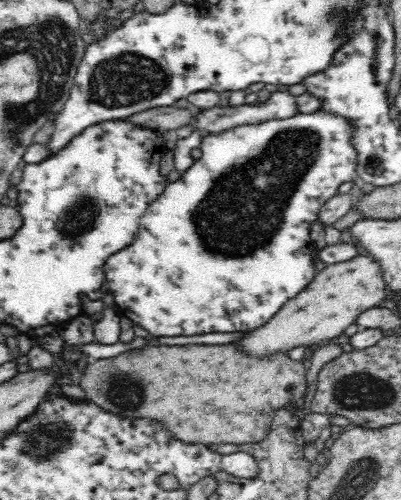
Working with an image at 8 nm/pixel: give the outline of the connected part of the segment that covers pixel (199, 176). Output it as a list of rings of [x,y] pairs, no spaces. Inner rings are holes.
[[[326,111],[298,113],[296,116],[280,120],[269,120],[258,124],[240,125],[230,130],[212,134],[201,140],[201,157],[187,168],[181,177],[166,186],[166,192],[150,204],[150,210],[142,216],[138,240],[130,246],[122,248],[106,259],[106,284],[110,286],[116,313],[120,317],[130,318],[134,324],[144,326],[152,336],[194,336],[208,332],[248,332],[264,326],[288,300],[298,296],[315,278],[314,262],[318,257],[316,243],[310,237],[312,222],[318,221],[318,212],[322,204],[326,204],[338,193],[338,187],[344,182],[359,182],[356,162],[358,153],[352,145],[356,125],[348,119]]]

